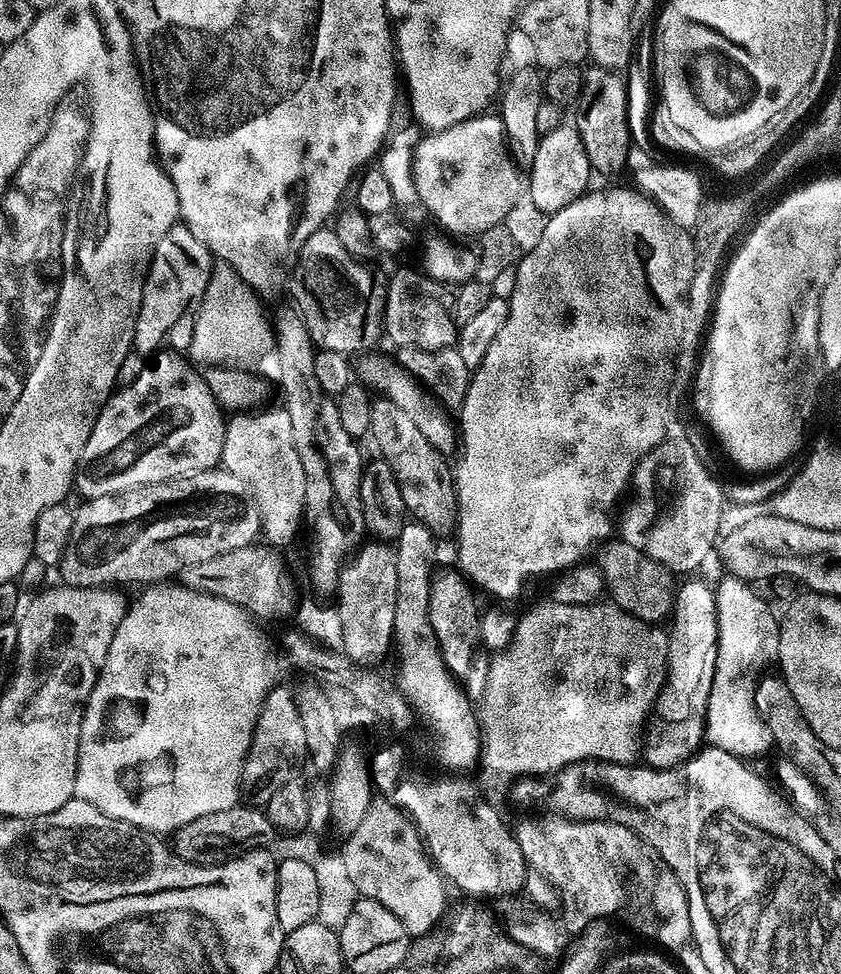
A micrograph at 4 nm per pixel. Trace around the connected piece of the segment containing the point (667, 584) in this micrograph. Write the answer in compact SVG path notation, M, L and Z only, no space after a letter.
M623 538L609 539L599 552L598 567L604 573L604 586L611 603L649 626L656 626L659 620L667 621L671 617L674 576L666 566L654 562L654 558L642 554L642 550L630 546Z

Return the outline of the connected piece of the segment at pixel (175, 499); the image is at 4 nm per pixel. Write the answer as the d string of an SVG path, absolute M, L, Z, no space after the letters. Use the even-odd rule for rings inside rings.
M217 466L208 468L205 472L195 472L189 476L179 476L170 478L162 482L153 484L142 484L139 488L125 488L123 490L105 491L103 496L93 496L83 501L84 505L75 509L70 526L70 538L66 542L66 550L58 563L58 570L65 585L70 588L95 588L101 586L122 586L118 584L140 584L139 586L148 586L155 582L164 582L169 578L175 577L186 566L194 566L195 563L203 562L206 559L215 558L220 554L226 554L227 551L236 550L238 547L251 545L253 541L261 535L260 515L256 509L256 504L252 497L248 495L248 487L238 479L234 474L225 472L223 467Z

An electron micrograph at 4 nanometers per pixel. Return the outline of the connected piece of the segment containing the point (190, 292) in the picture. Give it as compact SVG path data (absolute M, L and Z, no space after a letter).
M177 222L166 230L162 242L152 255L149 262L148 273L144 276L144 289L142 290L142 306L138 310L138 318L134 326L132 346L141 356L148 358L165 347L164 339L176 328L180 315L184 311L199 304L202 294L206 290L206 282L210 282L214 267L212 251L182 222Z

